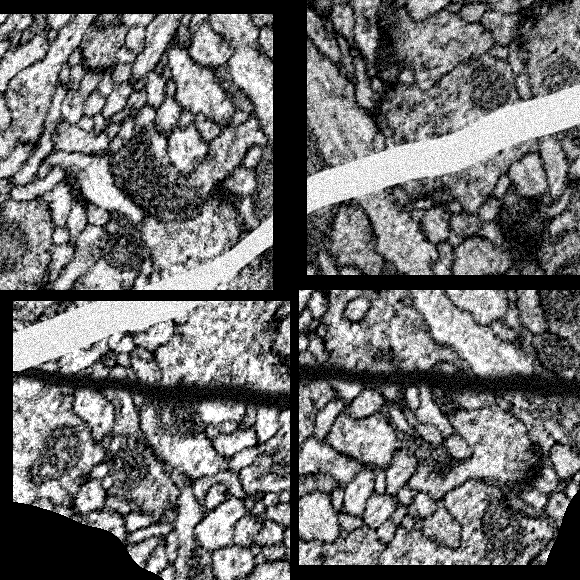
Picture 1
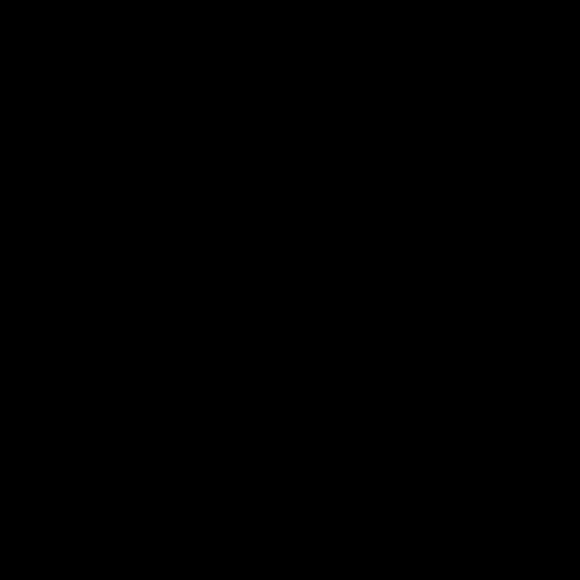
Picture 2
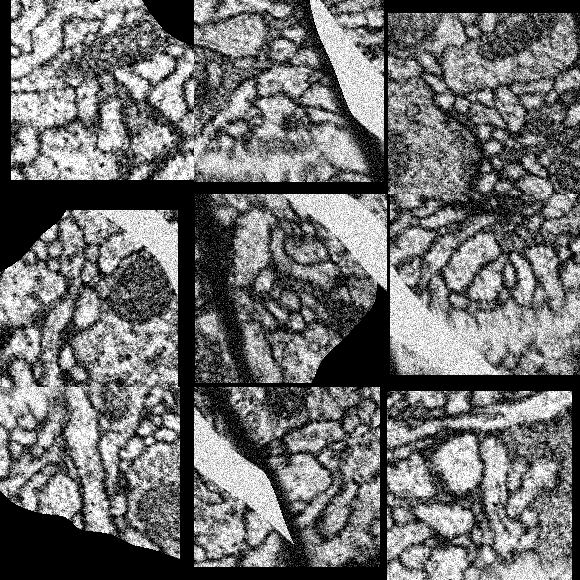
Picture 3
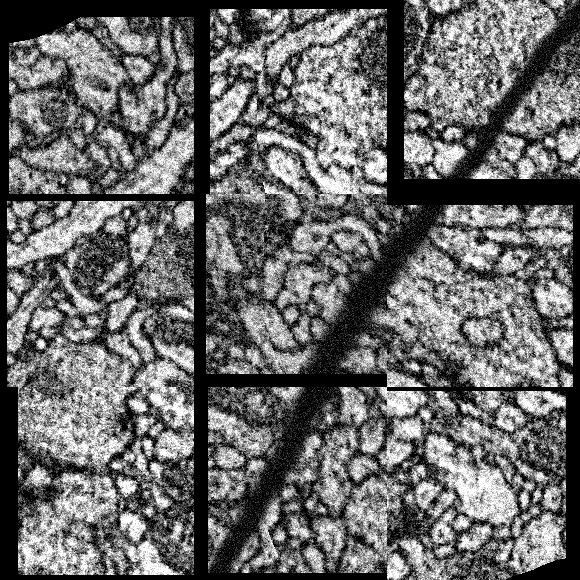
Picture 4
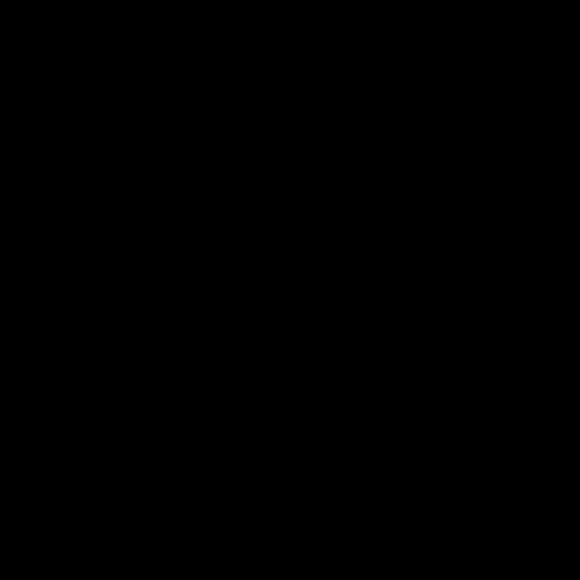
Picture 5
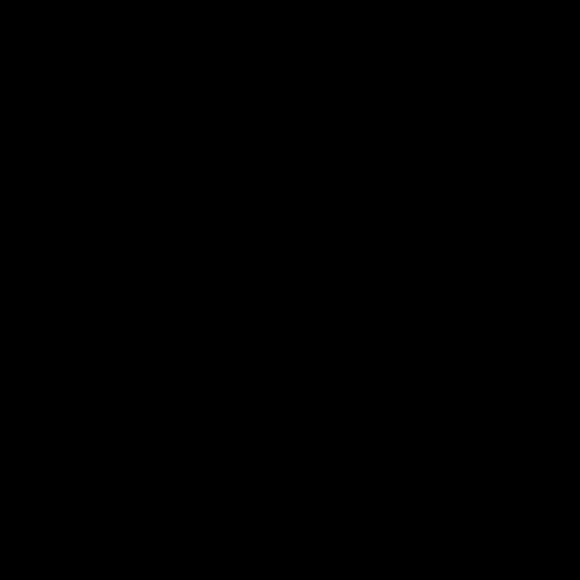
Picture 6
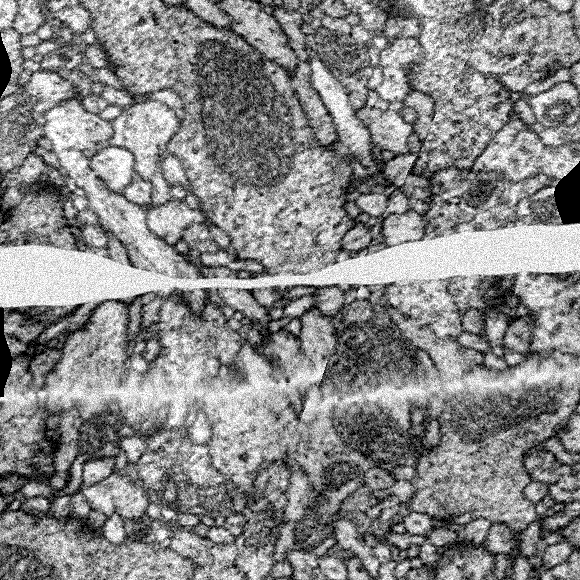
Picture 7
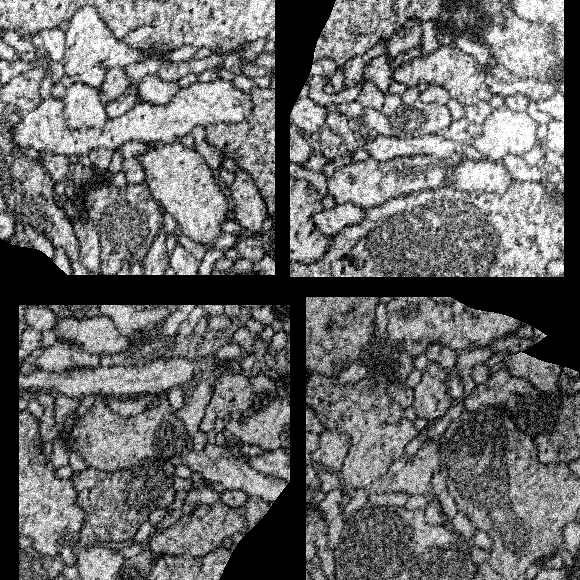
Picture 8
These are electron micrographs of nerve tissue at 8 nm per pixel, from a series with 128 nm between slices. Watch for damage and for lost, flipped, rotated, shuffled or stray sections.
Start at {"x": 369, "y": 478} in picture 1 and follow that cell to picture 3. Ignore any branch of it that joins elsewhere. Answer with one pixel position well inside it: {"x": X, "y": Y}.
{"x": 488, "y": 284}

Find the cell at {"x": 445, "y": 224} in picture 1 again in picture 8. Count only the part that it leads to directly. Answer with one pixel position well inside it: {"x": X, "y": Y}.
{"x": 334, "y": 447}

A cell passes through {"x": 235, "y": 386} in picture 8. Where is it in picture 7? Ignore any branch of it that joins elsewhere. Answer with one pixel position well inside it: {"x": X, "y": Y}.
{"x": 306, "y": 572}

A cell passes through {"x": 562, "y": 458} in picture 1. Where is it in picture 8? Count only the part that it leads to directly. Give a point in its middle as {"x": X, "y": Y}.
{"x": 366, "y": 185}

